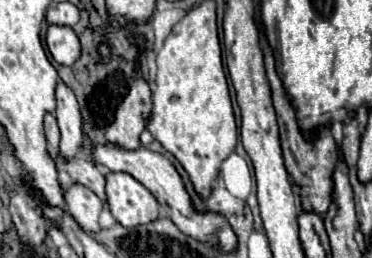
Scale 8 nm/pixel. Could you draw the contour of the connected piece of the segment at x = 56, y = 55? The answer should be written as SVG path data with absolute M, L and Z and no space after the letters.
M51 24L49 30L47 30L45 42L47 42L47 48L49 48L49 52L51 52L51 56L57 64L71 66L81 56L79 38L77 38L75 30L69 28L69 26Z

